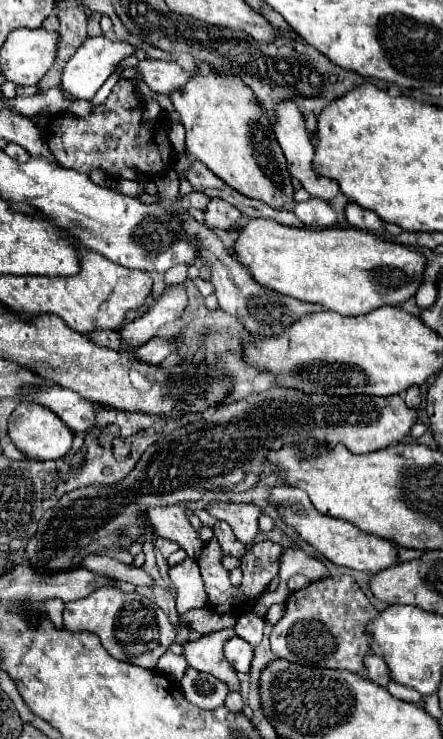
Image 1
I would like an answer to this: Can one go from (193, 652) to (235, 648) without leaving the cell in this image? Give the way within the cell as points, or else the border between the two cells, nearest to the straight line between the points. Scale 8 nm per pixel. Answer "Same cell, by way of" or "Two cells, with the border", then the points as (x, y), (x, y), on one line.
Two cells, with the border (236, 635), (227, 640), (227, 643), (223, 646), (223, 650), (224, 655), (227, 657), (227, 660), (233, 665), (233, 668), (235, 668), (237, 672)

